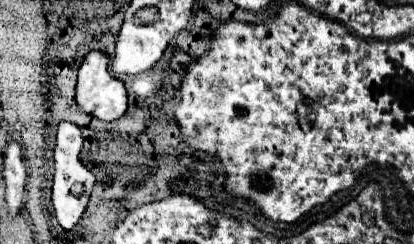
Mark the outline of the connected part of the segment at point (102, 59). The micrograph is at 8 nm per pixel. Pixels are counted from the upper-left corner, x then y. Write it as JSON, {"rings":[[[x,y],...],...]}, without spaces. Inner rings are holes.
{"rings":[[[92,50],[84,56],[80,72],[78,72],[78,84],[76,84],[76,102],[82,110],[86,110],[88,114],[104,120],[104,122],[112,122],[116,118],[120,118],[126,112],[128,106],[128,98],[126,98],[126,86],[122,80],[114,78],[110,72],[110,56],[104,50]]]}

